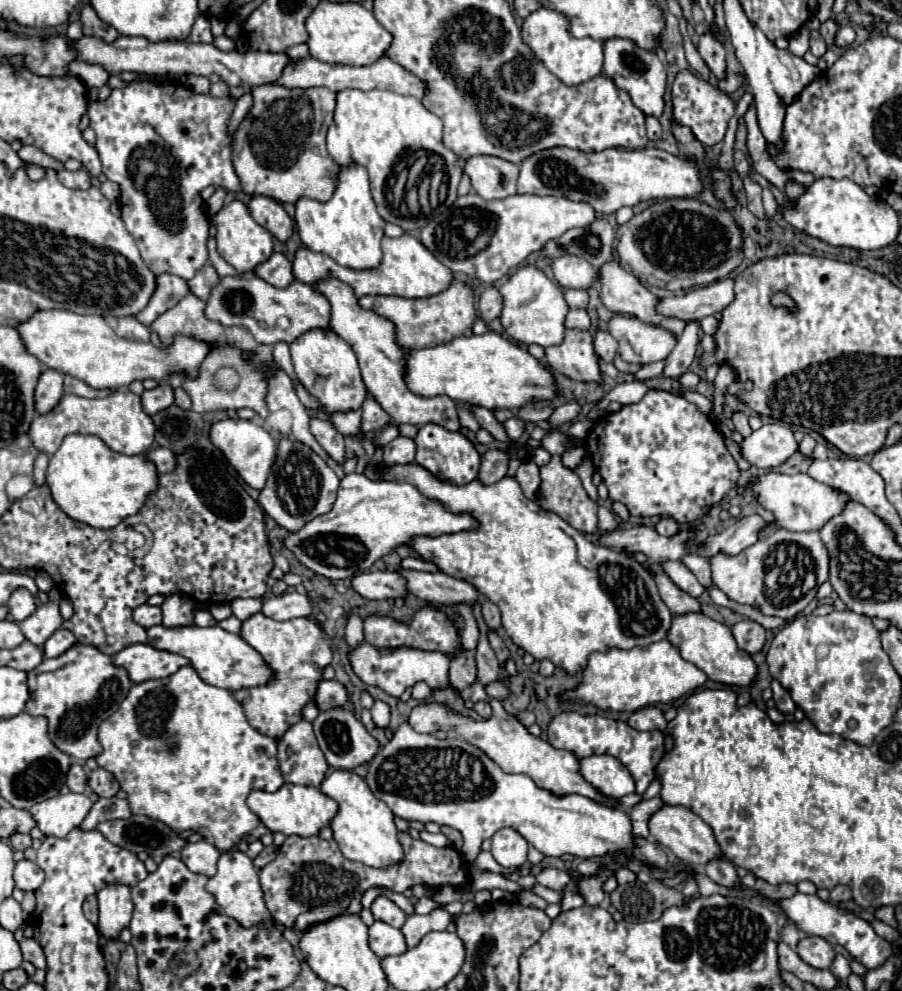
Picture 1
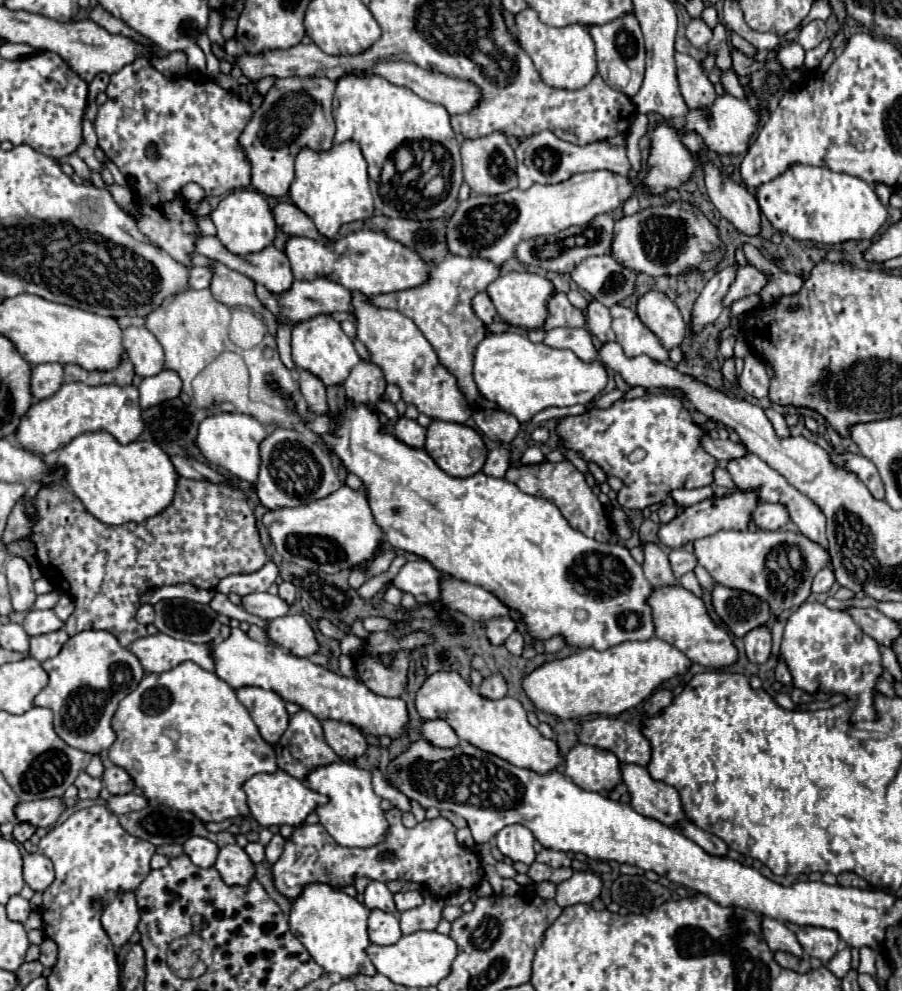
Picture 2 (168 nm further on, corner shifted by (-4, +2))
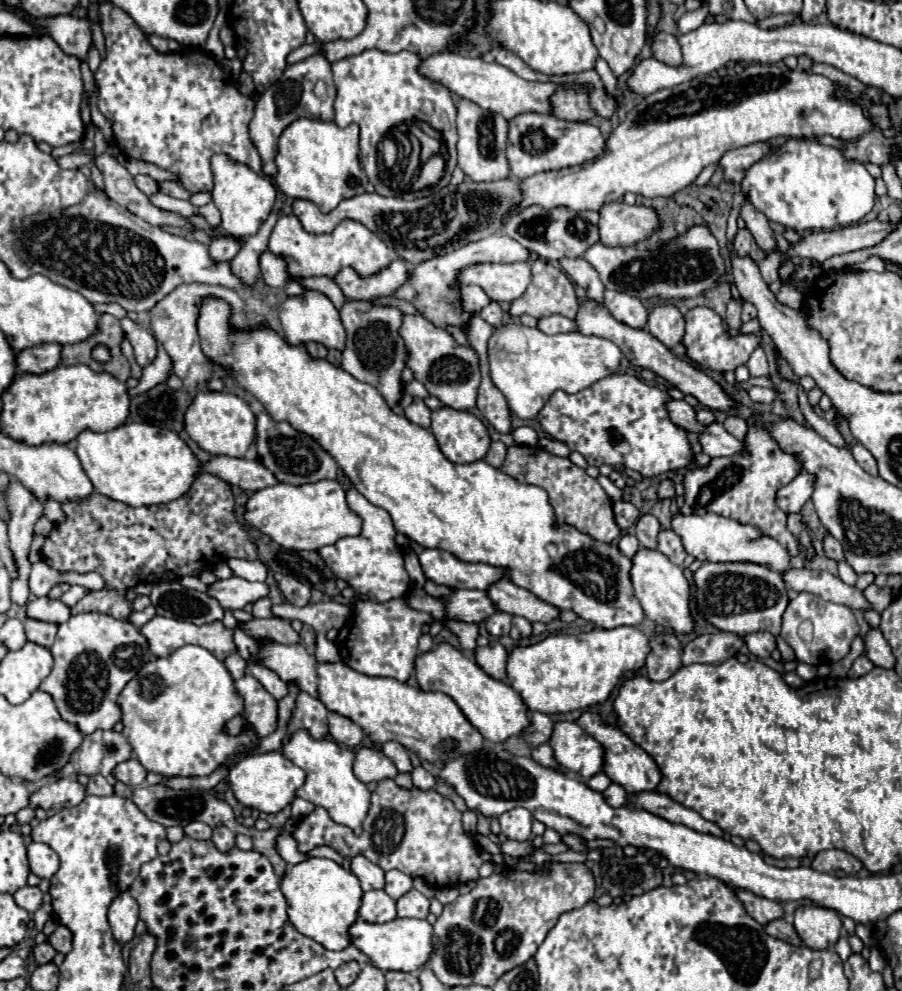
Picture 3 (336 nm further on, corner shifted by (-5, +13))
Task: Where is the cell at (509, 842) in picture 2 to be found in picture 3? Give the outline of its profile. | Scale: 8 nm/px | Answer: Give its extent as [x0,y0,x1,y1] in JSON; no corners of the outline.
[500,807,532,841]

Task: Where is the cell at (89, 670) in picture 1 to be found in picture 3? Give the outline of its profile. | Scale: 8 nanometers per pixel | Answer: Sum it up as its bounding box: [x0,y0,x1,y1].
[40,613,148,733]

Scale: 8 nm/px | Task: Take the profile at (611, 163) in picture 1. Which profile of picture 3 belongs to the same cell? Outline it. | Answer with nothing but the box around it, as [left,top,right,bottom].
[506,113,604,179]

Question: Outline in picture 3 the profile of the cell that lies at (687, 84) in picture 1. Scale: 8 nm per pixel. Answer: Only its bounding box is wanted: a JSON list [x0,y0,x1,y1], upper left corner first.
[650,31,682,65]

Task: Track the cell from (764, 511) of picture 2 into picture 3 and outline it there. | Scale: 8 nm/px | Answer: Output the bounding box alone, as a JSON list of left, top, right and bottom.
[778,473,816,513]

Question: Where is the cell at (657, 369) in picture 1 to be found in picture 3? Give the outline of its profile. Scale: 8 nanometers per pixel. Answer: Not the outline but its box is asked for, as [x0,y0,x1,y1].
[682,307,760,373]

